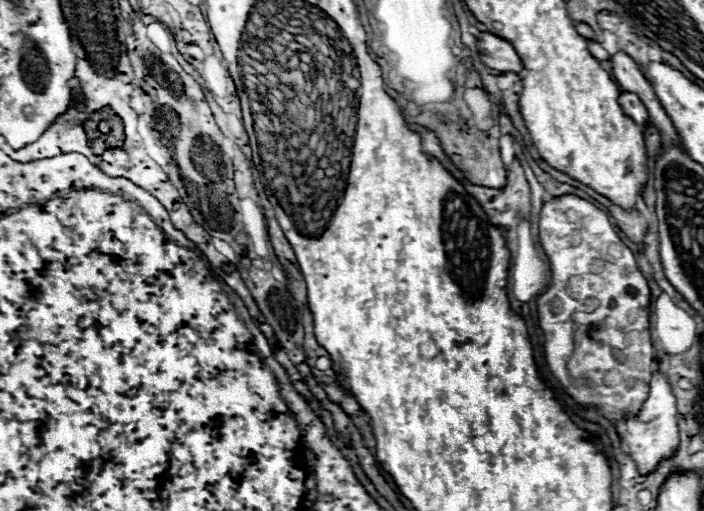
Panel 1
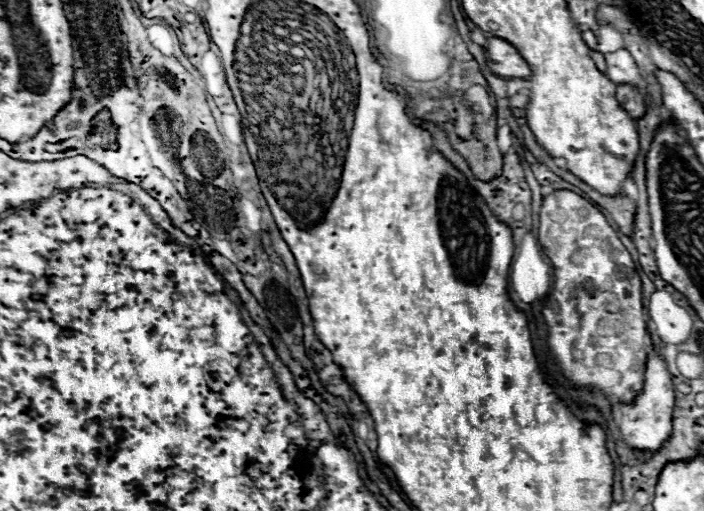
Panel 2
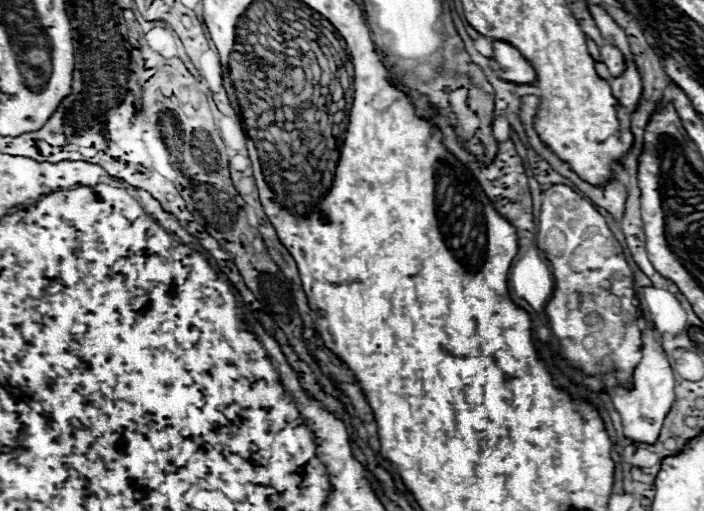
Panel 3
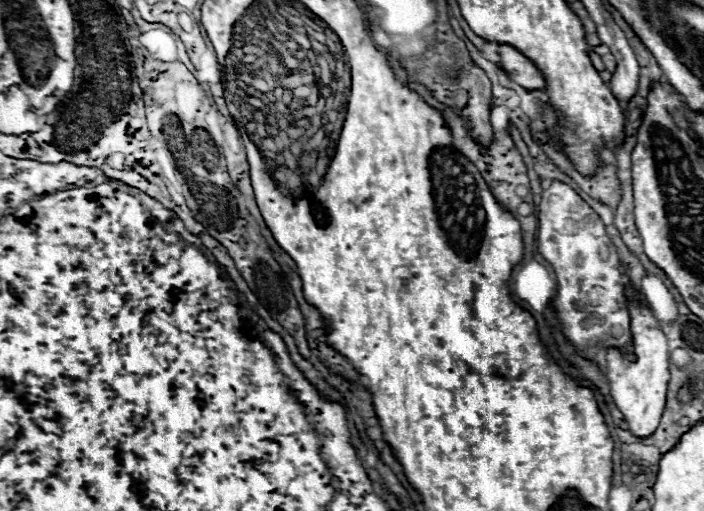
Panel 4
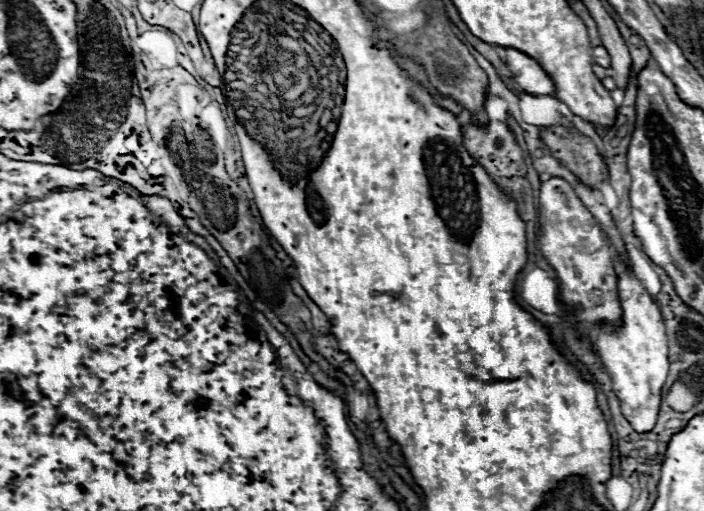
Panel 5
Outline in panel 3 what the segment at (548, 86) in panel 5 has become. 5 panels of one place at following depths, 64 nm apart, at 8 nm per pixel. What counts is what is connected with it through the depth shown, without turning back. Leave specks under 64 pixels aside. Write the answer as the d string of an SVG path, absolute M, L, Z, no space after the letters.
M494 40L492 48L494 48L494 62L498 66L496 74L500 78L518 82L518 84L534 84L536 80L534 68L530 66L530 62L526 62L526 58L512 44Z

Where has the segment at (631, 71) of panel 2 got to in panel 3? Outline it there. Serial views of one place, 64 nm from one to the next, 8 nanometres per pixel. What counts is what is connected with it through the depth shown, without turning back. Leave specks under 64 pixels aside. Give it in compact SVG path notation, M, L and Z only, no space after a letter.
M602 48L600 56L602 56L602 62L608 66L608 72L610 72L612 78L624 74L626 60L624 60L624 54L618 48Z

